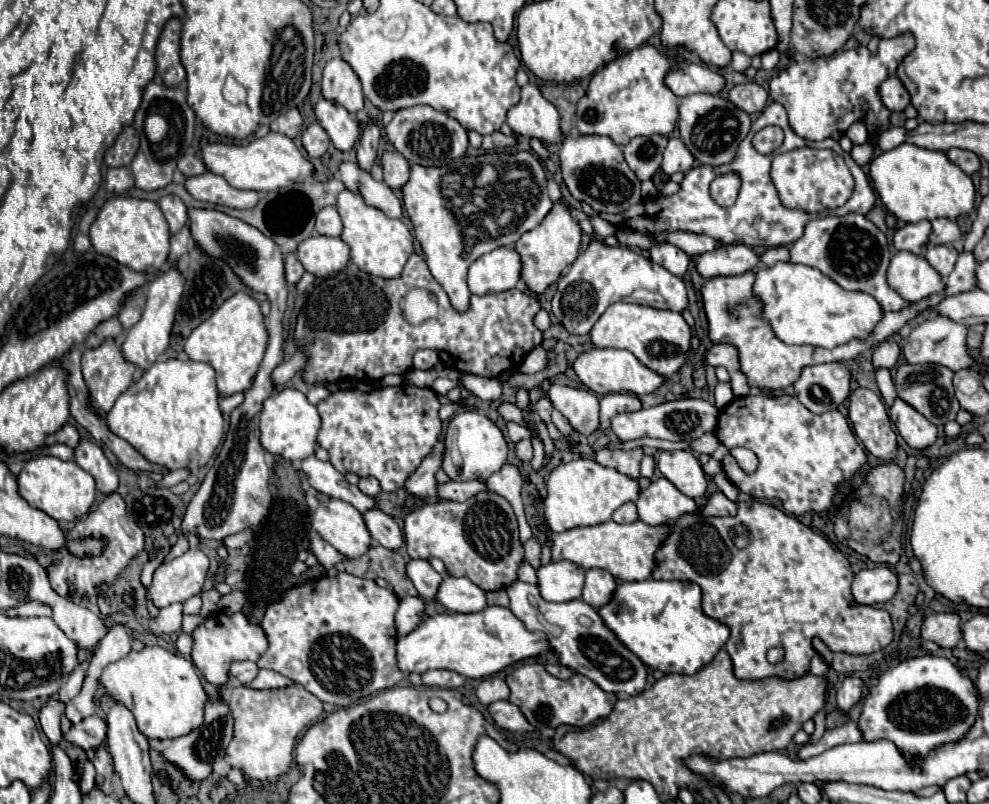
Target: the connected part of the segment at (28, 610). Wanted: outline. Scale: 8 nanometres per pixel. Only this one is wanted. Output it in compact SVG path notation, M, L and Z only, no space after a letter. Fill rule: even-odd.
M26 601L18 607L12 607L8 611L4 611L8 617L32 617L32 615L40 615L40 617L50 617L52 609L44 603L36 603L36 601Z

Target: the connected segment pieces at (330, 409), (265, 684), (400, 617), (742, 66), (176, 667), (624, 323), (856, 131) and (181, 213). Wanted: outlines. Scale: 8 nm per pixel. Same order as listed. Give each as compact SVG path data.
M414 385L370 393L336 391L316 407L322 417L318 445L330 453L330 463L340 473L352 471L358 477L376 477L382 491L402 489L442 431L438 417L440 401L436 393Z
M262 669L256 677L256 681L252 681L252 689L276 689L276 687L288 687L292 685L290 679L282 677L280 673L274 673L274 671L268 671L268 669Z
M402 597L400 607L396 611L396 629L398 635L408 633L408 629L414 629L424 619L424 601L420 597Z
M734 51L732 53L732 63L730 63L730 67L734 69L734 71L738 71L738 73L744 73L748 67L750 67L750 57L748 55L740 55L738 51Z
M144 647L130 651L124 659L104 667L96 697L110 695L126 705L148 739L176 739L188 735L204 723L204 705L208 695L192 661L162 647Z
M624 301L610 305L600 315L590 331L590 337L594 347L616 347L630 351L642 365L662 377L674 375L684 365L686 355L690 353L690 327L680 313Z
M857 121L853 123L848 131L846 131L846 136L853 142L854 145L864 144L868 138L868 130L862 121Z
M166 195L166 197L162 197L158 201L158 205L160 205L160 209L162 209L162 213L164 213L164 217L166 217L168 225L170 225L170 233L172 235L178 233L188 221L186 205L182 203L182 199L176 197L176 195Z

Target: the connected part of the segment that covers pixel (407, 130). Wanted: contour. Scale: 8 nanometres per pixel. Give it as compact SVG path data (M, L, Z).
M416 105L408 109L400 109L394 119L386 125L386 137L394 145L398 153L406 157L412 165L424 167L440 167L456 161L466 153L468 147L468 133L466 129L452 119L448 113L432 109L428 105Z

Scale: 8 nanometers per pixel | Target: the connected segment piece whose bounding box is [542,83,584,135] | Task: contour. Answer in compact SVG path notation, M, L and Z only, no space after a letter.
M546 83L542 87L542 95L558 109L560 129L564 135L568 135L576 127L576 103L584 95L584 89L580 85Z

